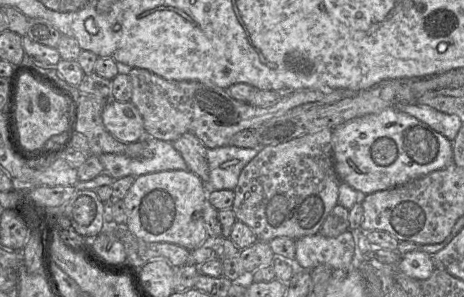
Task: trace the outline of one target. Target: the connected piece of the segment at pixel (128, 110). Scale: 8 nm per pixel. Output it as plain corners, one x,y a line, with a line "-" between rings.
108,100
101,117
106,130
123,143
137,142
146,136
143,119
131,101

